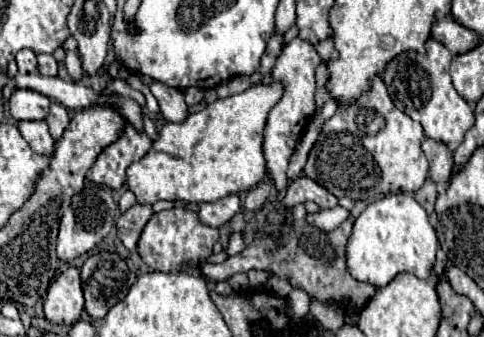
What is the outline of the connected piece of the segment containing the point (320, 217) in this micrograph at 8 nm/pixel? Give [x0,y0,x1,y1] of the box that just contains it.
[307,206,349,232]

